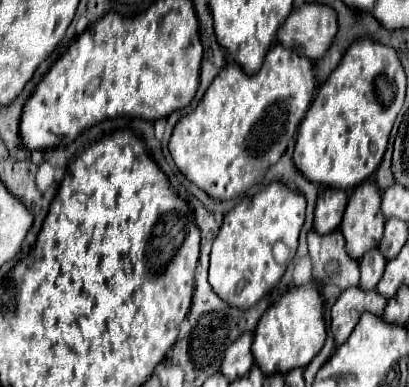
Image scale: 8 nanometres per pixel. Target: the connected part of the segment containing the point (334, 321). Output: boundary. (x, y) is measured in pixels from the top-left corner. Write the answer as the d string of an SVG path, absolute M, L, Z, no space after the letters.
M347 287L331 309L331 331L337 345L343 345L357 325L361 313L369 311L381 315L387 299L377 291L363 291L361 287Z

